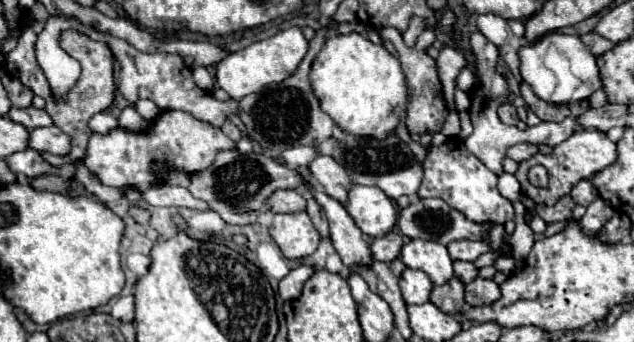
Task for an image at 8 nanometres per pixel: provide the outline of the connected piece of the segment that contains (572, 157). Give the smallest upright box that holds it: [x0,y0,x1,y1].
[514,130,618,206]

